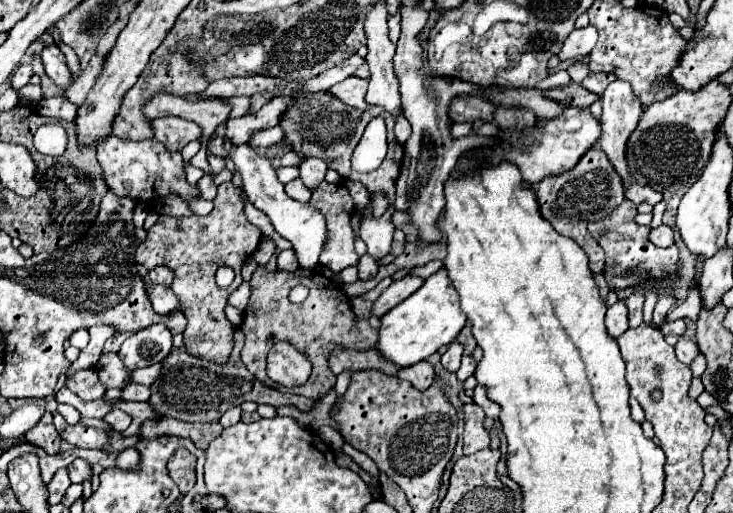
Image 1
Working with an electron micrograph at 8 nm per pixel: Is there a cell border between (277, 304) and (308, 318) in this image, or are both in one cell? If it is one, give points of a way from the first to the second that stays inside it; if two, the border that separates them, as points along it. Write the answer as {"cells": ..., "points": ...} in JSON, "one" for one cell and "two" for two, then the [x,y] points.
{"cells":"one","points":[[293,310]]}

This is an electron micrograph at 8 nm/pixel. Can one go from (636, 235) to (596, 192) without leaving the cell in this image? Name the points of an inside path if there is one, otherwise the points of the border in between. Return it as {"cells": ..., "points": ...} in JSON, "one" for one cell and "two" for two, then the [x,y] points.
{"cells":"two","points":[[588,224],[603,220],[606,216],[609,216],[610,212],[613,212],[614,208],[620,206],[625,199]]}

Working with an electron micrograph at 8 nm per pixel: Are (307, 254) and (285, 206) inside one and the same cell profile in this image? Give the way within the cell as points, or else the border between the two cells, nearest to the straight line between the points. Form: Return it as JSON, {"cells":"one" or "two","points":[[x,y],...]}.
{"cells":"one","points":[[302,230]]}

